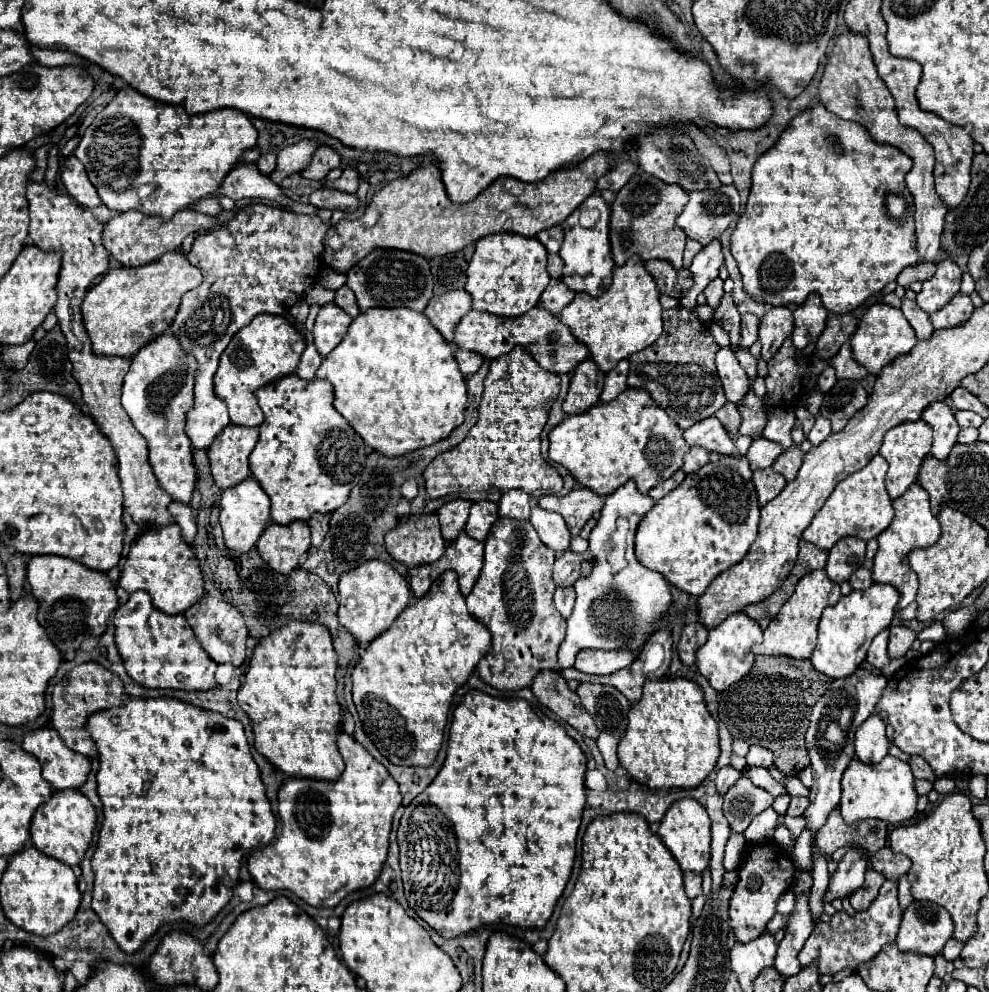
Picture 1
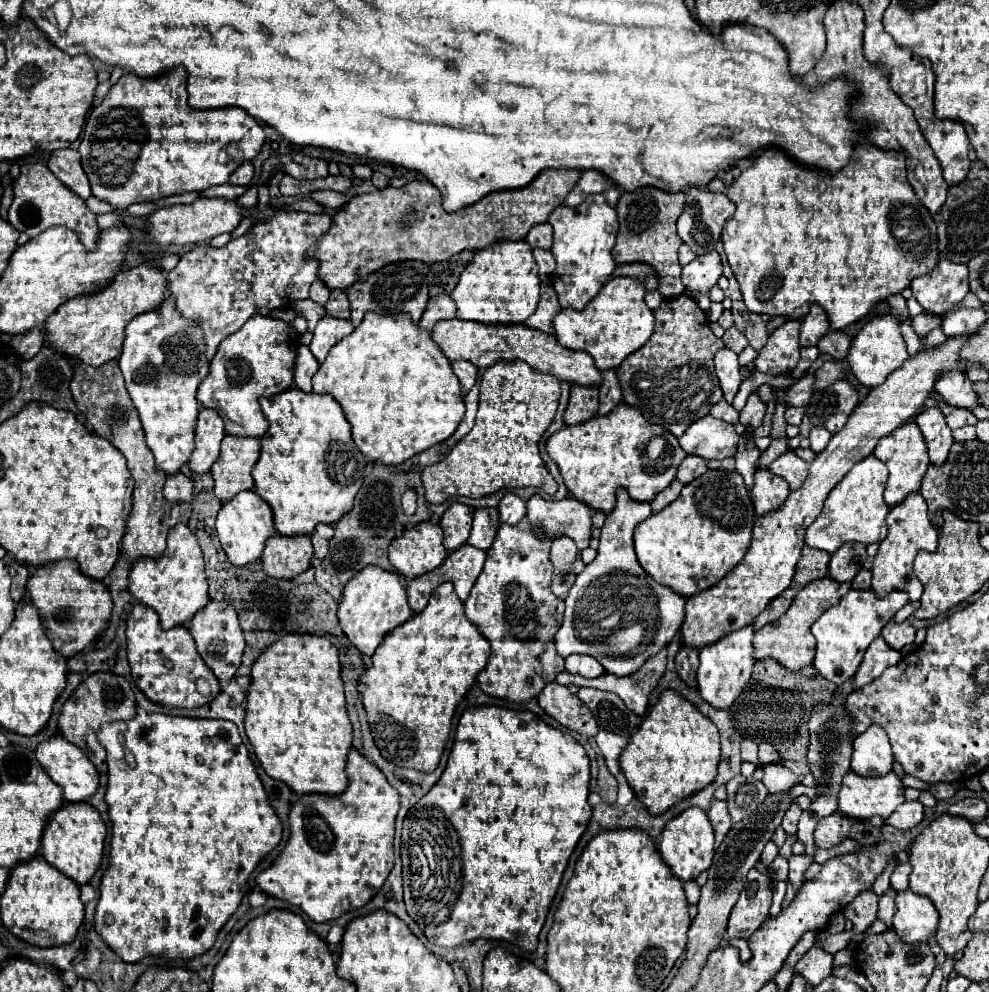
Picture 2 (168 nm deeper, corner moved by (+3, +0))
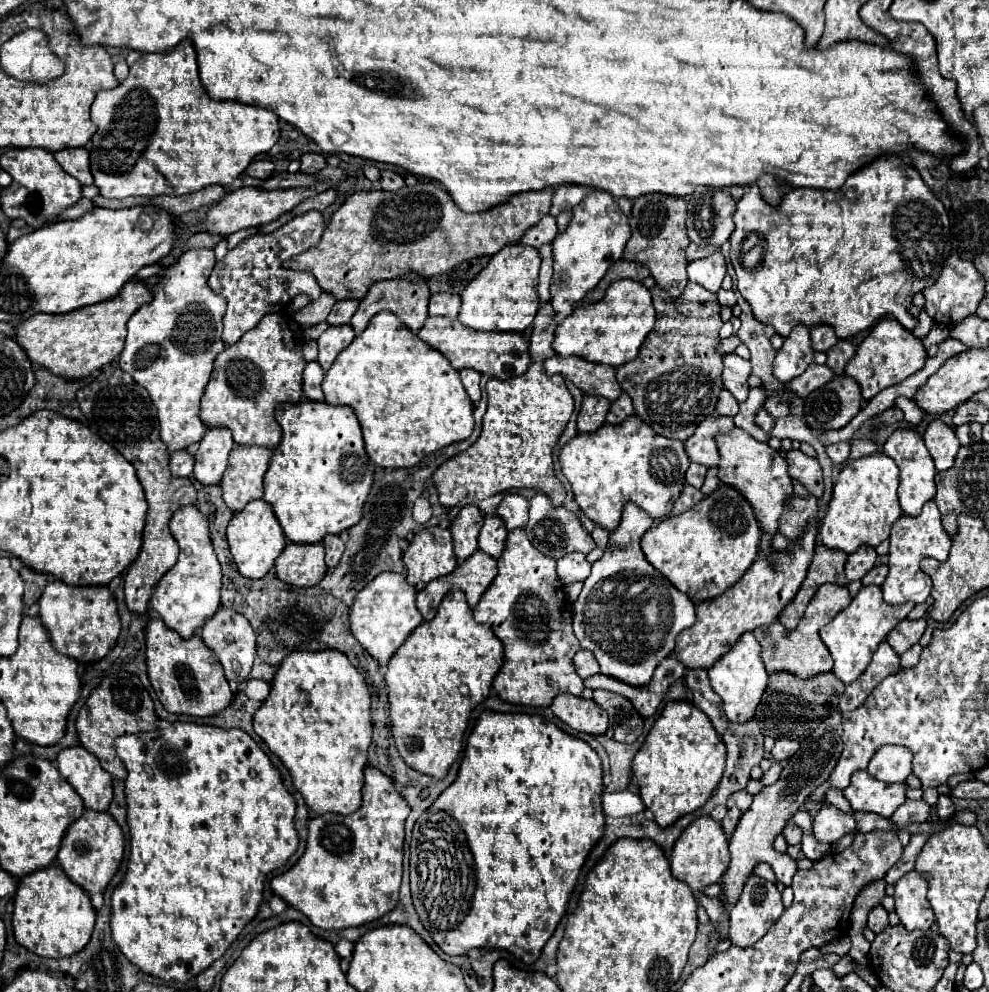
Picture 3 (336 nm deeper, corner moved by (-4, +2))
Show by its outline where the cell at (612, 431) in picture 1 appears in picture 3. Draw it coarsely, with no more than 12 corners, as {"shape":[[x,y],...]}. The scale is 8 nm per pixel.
{"shape":[[634,415],[564,445],[578,507],[614,531],[628,501],[670,517],[684,443]]}

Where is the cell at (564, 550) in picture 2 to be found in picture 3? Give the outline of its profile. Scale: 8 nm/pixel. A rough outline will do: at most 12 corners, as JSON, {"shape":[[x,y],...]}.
{"shape":[[570,553],[558,561],[556,573],[564,585],[586,581],[586,555]]}

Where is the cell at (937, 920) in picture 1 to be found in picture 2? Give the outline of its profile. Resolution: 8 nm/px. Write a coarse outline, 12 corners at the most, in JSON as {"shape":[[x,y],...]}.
{"shape":[[909,889],[897,893],[893,927],[905,943],[935,935],[937,909]]}

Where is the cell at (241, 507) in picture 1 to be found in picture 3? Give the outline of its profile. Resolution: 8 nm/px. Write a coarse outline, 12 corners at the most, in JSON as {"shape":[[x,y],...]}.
{"shape":[[262,499],[228,525],[242,577],[260,579],[288,545]]}

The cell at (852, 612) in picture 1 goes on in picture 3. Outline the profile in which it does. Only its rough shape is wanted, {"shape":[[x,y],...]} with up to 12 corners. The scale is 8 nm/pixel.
{"shape":[[862,587],[820,637],[834,675],[854,683],[914,605]]}

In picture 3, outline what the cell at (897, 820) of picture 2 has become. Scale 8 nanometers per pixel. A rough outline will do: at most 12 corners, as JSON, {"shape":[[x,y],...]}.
{"shape":[[906,801],[890,817],[898,827],[924,823],[930,805]]}

